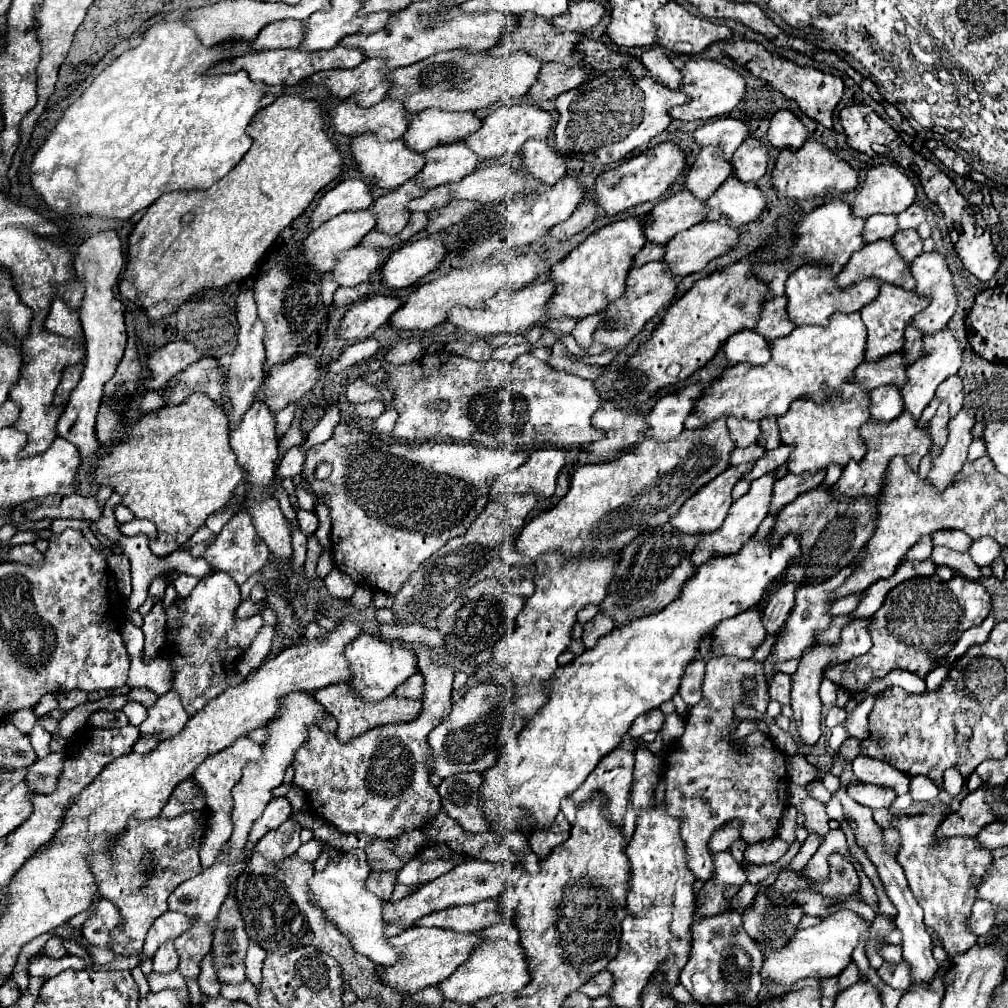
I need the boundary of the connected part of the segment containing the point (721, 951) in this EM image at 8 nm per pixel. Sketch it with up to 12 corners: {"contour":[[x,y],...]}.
{"contour":[[739,912],[693,922],[679,984],[705,1004],[757,1004],[763,954]]}

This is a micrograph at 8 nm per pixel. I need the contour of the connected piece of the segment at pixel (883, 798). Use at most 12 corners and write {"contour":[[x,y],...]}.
{"contour":[[847,786],[853,800],[873,810],[891,808],[893,788]]}

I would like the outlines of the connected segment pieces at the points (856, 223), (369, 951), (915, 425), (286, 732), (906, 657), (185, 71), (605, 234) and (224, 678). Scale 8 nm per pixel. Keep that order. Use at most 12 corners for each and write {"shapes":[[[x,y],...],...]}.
{"shapes":[[[845,200],[809,212],[791,258],[761,264],[769,298],[803,262],[839,274],[865,246],[865,220]],[[365,852],[339,854],[309,880],[311,898],[377,966],[401,952],[383,900],[365,888]],[[901,412],[861,430],[869,452],[851,460],[837,496],[877,496],[893,456],[911,470],[931,448],[929,424]],[[293,692],[267,726],[263,758],[233,788],[231,880],[245,866],[253,820],[281,784],[307,726],[325,710]],[[905,580],[873,648],[825,678],[849,694],[897,668],[921,678],[991,608],[981,582]],[[159,18],[31,162],[57,212],[209,188],[267,86]],[[645,216],[595,230],[551,268],[549,318],[625,294]],[[201,578],[167,610],[163,652],[189,716],[243,680],[263,628],[235,620],[239,586]]]}

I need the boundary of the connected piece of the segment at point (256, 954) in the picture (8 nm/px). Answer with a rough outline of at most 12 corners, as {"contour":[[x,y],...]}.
{"contour":[[249,942],[247,978],[259,986],[267,952]]}

